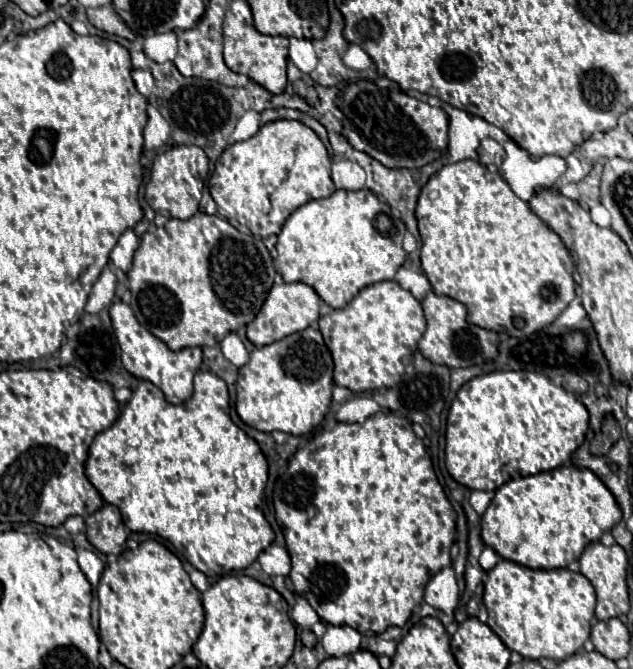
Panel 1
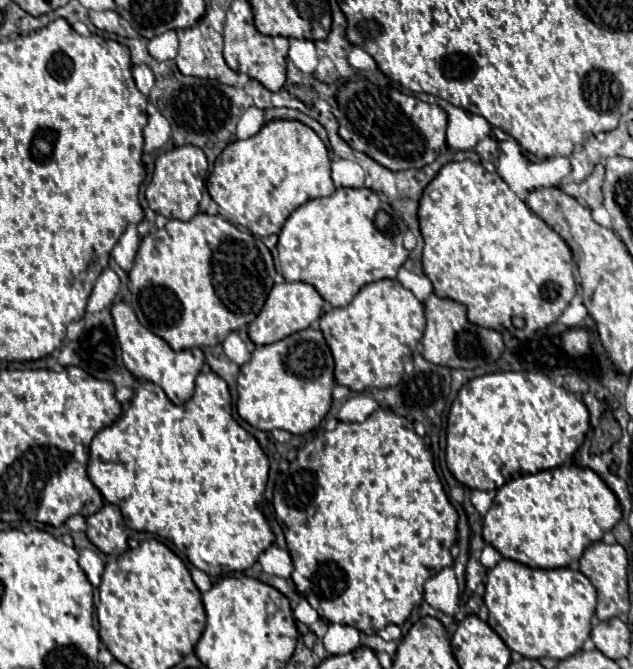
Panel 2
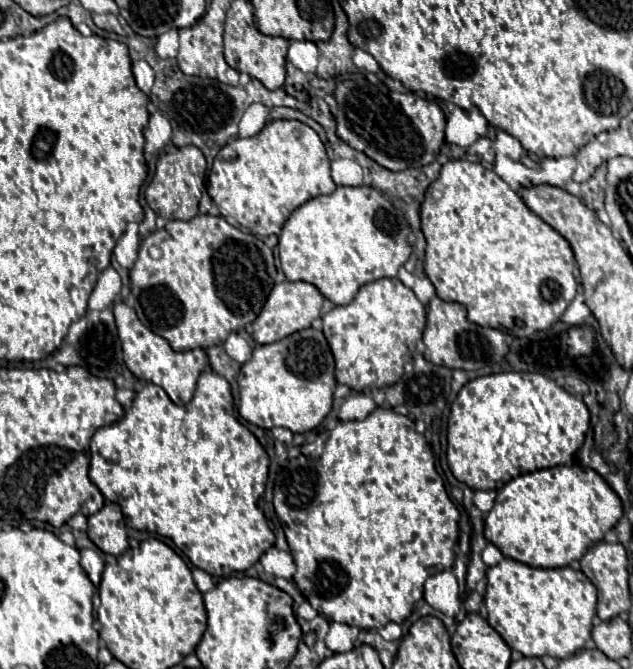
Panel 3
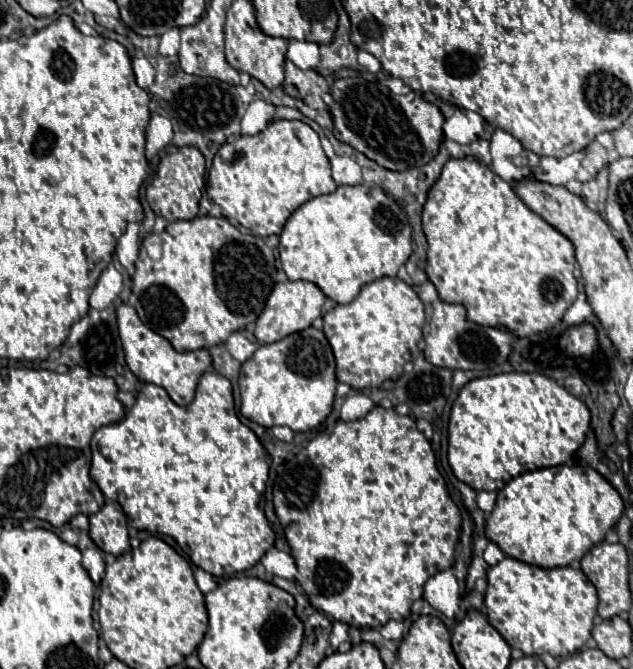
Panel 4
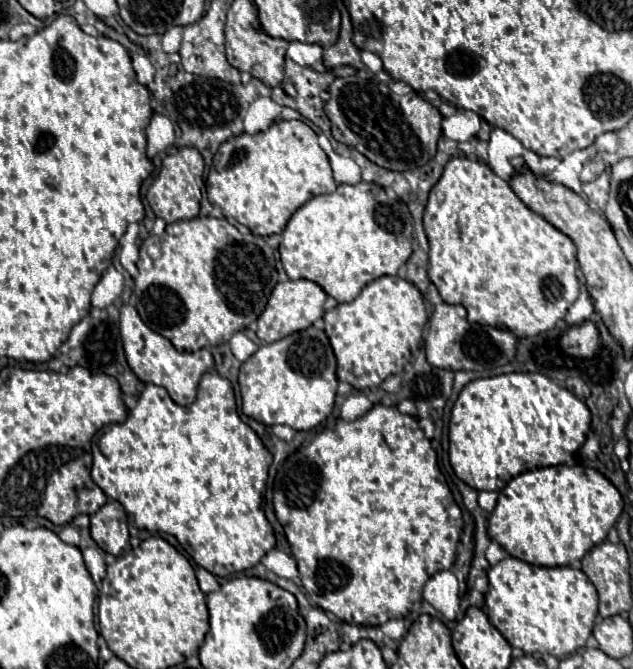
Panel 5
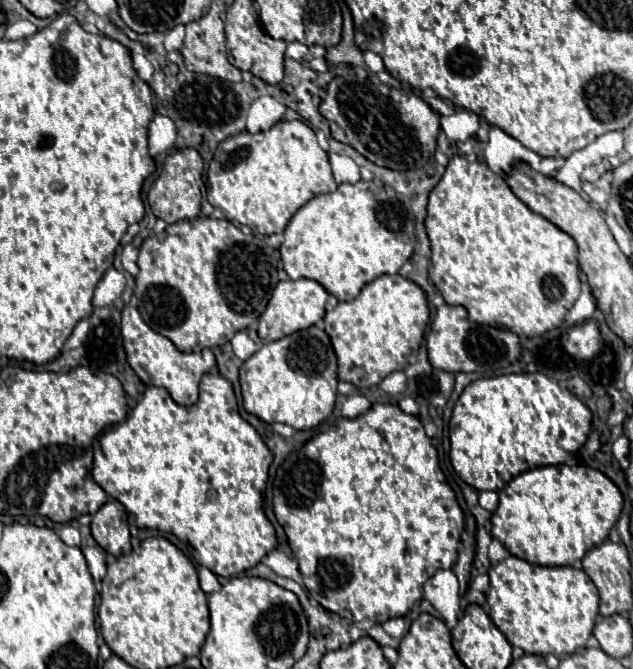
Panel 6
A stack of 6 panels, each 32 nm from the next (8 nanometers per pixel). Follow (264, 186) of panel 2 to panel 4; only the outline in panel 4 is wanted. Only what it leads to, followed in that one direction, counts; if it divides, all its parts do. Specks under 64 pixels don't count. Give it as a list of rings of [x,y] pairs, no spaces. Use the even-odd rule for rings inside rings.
[[[274,120],[260,134],[238,136],[222,144],[206,180],[208,198],[222,208],[222,216],[236,220],[254,236],[280,234],[298,206],[334,190],[336,182],[332,180],[320,138],[300,120]]]

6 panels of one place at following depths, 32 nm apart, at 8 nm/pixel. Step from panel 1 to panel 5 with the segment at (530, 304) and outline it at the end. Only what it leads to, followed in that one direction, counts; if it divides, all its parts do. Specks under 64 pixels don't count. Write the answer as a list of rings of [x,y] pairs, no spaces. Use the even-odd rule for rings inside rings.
[[[464,156],[448,160],[442,178],[430,192],[424,230],[430,242],[428,278],[438,288],[444,302],[460,304],[468,310],[470,322],[506,328],[518,338],[536,336],[552,330],[580,294],[574,242],[540,214],[532,212],[512,192],[510,184],[496,176],[484,162],[468,160]]]

